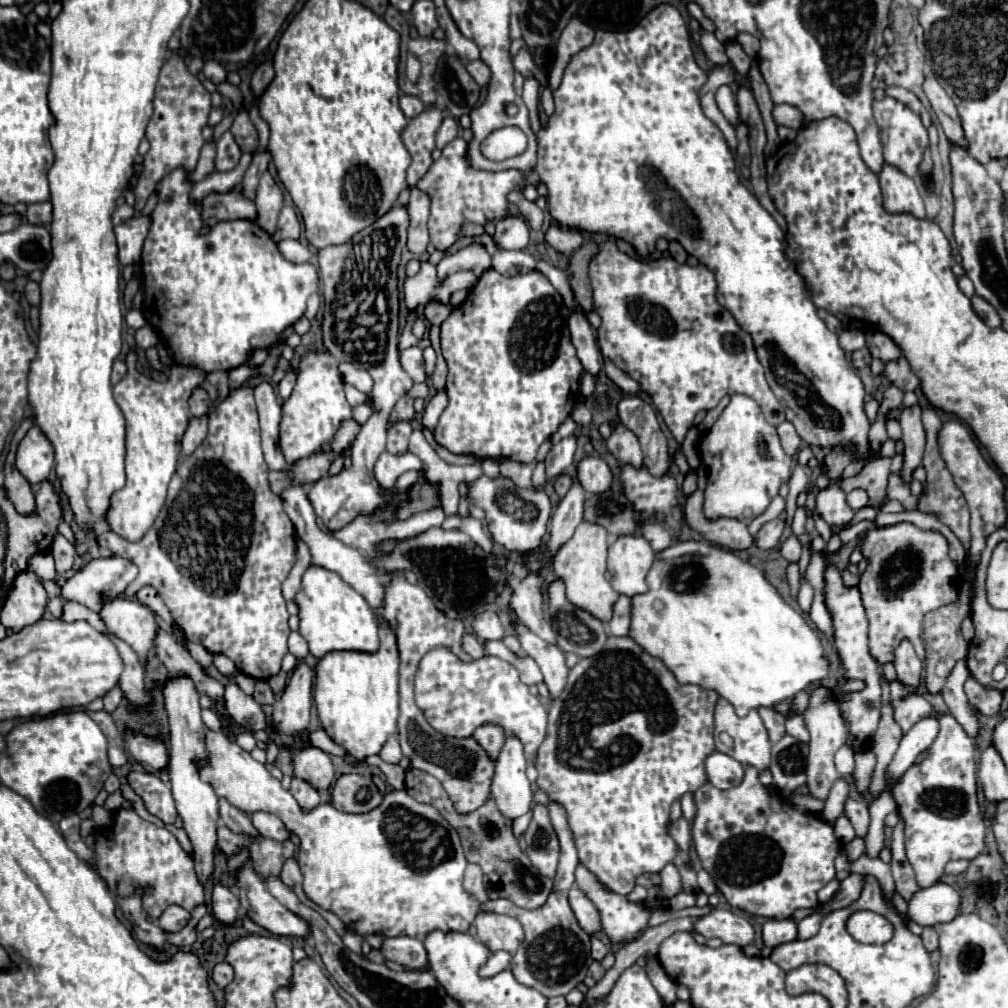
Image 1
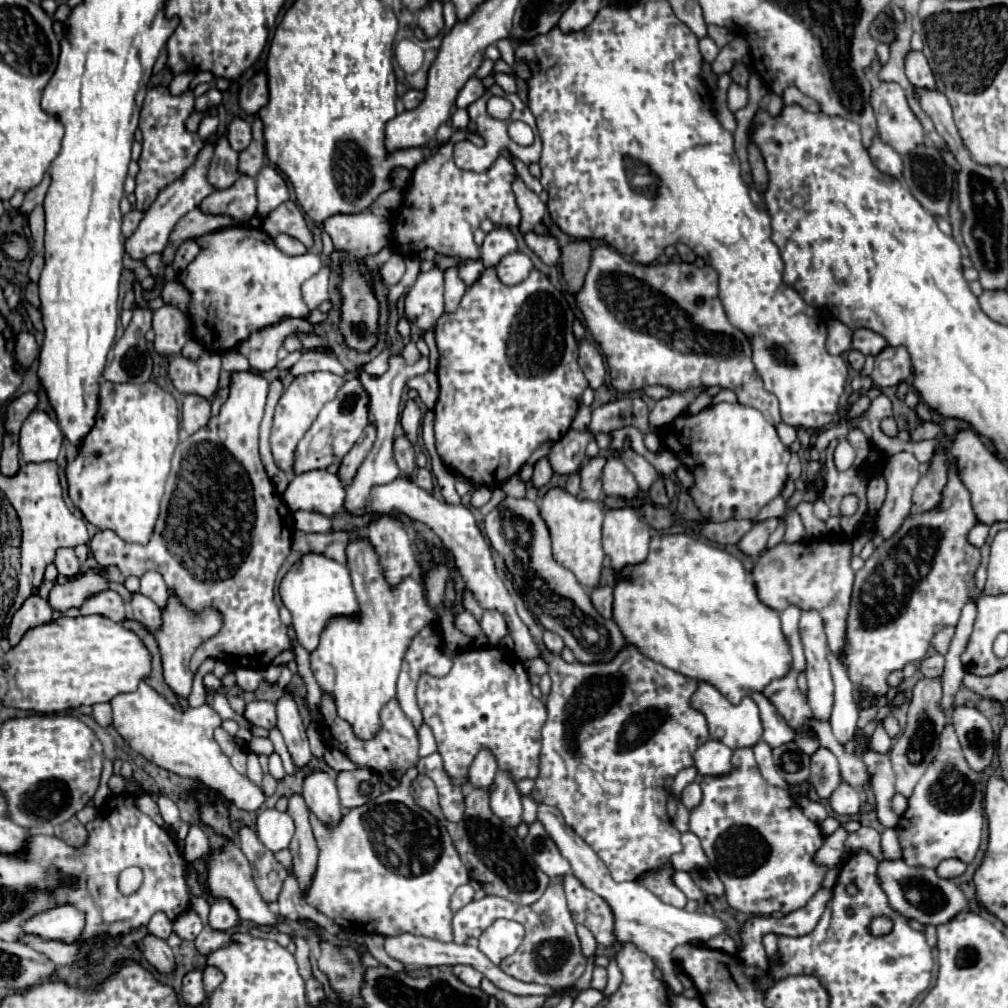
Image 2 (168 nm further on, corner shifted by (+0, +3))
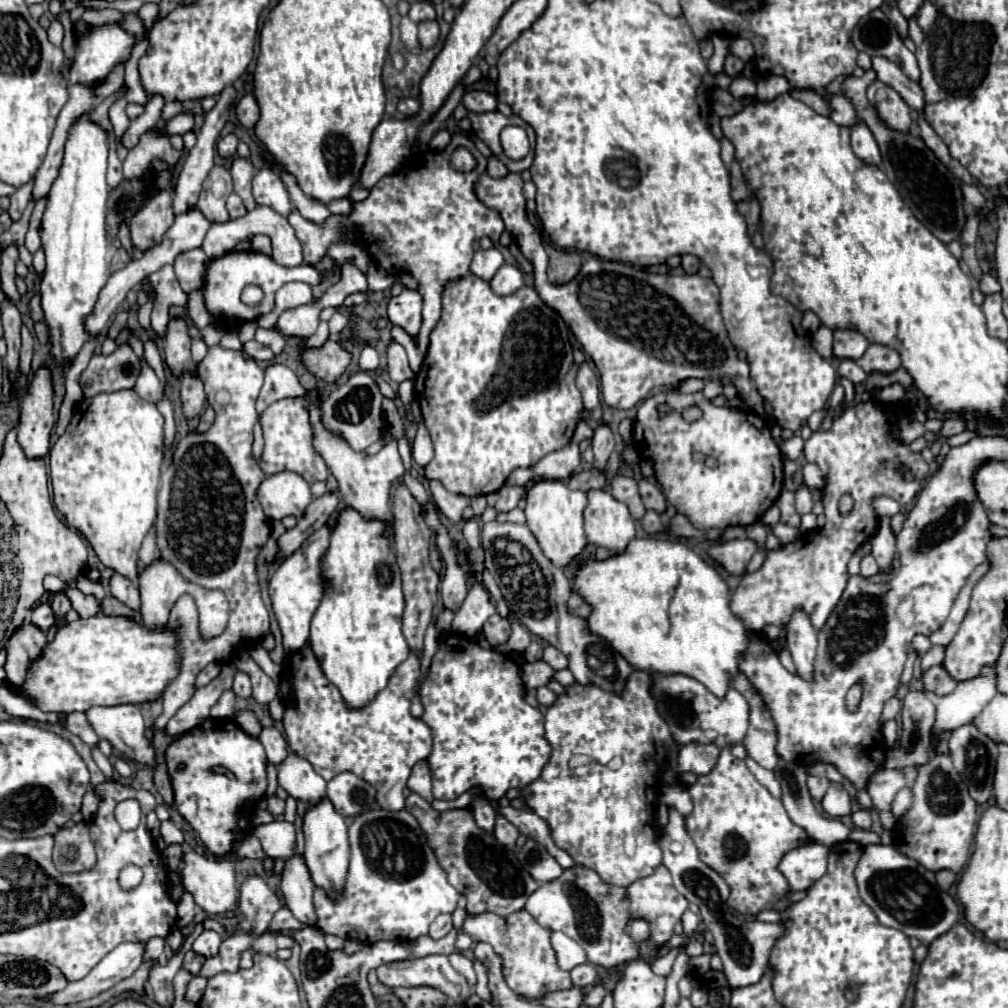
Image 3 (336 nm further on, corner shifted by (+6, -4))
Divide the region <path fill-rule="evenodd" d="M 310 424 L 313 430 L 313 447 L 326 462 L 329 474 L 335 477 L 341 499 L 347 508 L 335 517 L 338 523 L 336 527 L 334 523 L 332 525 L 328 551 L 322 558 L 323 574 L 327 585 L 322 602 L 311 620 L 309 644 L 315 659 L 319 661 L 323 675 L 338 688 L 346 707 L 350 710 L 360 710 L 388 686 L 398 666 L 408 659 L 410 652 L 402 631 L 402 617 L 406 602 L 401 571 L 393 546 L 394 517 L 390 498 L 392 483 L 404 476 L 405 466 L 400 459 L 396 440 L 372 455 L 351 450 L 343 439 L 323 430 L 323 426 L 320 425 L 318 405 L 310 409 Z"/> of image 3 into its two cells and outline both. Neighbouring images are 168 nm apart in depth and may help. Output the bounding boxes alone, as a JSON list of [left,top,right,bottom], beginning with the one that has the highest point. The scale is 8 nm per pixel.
[[310,406,405,542],[309,508,410,710]]

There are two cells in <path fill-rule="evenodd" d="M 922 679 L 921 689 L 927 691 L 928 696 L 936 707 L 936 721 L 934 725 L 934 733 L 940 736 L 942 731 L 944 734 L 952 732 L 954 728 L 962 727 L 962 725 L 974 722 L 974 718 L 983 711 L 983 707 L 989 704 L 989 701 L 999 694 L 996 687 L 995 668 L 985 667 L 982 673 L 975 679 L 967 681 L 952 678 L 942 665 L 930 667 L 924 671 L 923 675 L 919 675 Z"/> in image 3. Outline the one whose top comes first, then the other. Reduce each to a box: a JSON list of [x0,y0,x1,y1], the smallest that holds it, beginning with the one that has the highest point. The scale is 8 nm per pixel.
[[919,664,959,696],[928,667,999,736]]

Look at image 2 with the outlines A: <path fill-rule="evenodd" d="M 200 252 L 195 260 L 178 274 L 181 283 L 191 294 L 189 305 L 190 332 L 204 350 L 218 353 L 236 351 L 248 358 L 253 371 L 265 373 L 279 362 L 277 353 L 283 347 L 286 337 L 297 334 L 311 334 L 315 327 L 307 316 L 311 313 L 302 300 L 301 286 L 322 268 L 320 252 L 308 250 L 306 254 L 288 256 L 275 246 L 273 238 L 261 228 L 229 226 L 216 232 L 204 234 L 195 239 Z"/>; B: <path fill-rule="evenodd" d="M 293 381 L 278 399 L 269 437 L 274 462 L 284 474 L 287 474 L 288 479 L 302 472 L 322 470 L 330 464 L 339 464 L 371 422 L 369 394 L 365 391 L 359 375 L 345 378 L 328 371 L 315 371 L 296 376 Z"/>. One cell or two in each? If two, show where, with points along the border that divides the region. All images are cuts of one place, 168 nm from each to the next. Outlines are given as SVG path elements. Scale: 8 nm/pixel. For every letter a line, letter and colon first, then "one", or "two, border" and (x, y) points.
A: two, border (306, 317), (283, 317), (277, 322), (266, 325), (248, 335), (235, 347), (235, 350)
B: two, border (346, 378), (333, 398), (320, 409), (296, 445), (292, 465), (295, 474)

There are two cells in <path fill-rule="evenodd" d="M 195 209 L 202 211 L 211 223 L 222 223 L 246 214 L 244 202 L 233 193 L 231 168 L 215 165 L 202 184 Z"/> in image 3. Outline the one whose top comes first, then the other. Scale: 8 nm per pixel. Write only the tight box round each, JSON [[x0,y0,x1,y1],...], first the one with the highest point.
[[195,165,233,223],[225,192,247,219]]

